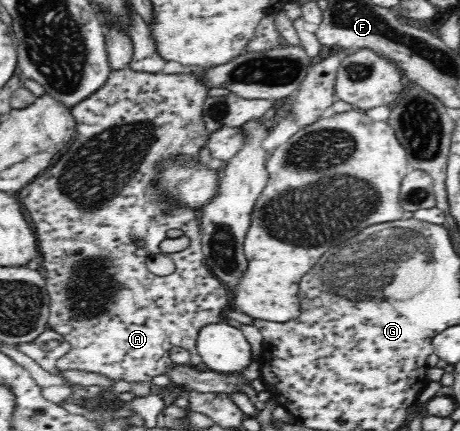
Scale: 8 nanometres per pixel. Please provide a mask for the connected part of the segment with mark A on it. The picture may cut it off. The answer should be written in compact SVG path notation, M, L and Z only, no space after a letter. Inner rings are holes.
M126 66L122 68L122 70L111 70L109 75L109 80L106 80L106 83L102 85L100 90L96 90L96 93L90 94L89 98L82 100L82 102L78 102L76 106L71 108L72 114L76 117L77 121L77 134L74 136L74 139L68 144L66 149L57 157L54 161L54 164L48 168L46 171L42 172L42 174L38 175L38 178L35 178L29 185L26 185L26 190L28 190L28 196L24 196L24 198L20 198L19 202L21 207L24 209L25 212L28 212L30 215L29 218L32 218L32 224L34 224L34 234L36 235L36 242L38 250L40 250L40 254L42 254L42 265L44 270L46 270L46 276L44 276L46 281L46 291L49 296L49 317L46 323L47 330L53 330L58 334L62 334L62 337L70 344L71 349L68 354L64 354L57 360L58 368L64 371L72 371L72 370L82 370L84 372L98 372L100 374L104 374L104 376L108 376L114 380L127 380L128 382L151 382L152 378L156 378L156 376L162 376L162 374L168 374L168 372L172 372L172 368L176 366L176 363L170 359L170 350L172 350L172 346L182 346L182 348L186 348L190 352L190 360L187 363L188 366L196 366L197 364L201 363L201 356L198 354L197 351L197 341L198 336L200 335L200 330L204 328L204 326L218 324L218 322L226 322L227 318L225 317L226 309L224 308L226 304L228 304L228 291L225 289L225 286L210 272L209 267L205 265L205 255L201 249L201 228L200 228L200 219L196 217L196 214L193 210L190 209L176 209L174 205L168 205L166 203L166 199L164 197L160 197L160 192L157 192L155 188L153 188L153 174L155 173L155 164L158 161L162 161L167 159L170 155L175 155L176 153L182 153L182 155L190 155L190 157L198 157L198 151L200 150L203 144L210 138L210 133L206 129L206 124L204 123L203 119L203 112L204 112L204 104L205 101L209 98L209 86L207 86L207 78L205 78L205 70L208 68L187 68L184 72L178 72L178 74L151 74L146 72L137 72L132 70L130 66ZM172 228L180 228L180 230L184 231L184 236L189 238L189 245L180 250L178 252L170 252L165 253L166 256L172 258L175 264L175 271L167 276L159 276L155 275L154 273L150 272L146 267L146 256L148 256L151 252L160 253L160 244L166 240L166 232L168 230L172 230ZM136 239L144 239L146 241L146 246L140 250L139 248L135 247L135 240Z

